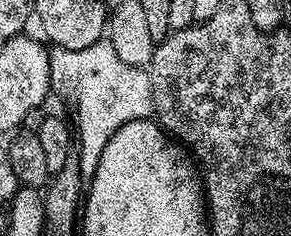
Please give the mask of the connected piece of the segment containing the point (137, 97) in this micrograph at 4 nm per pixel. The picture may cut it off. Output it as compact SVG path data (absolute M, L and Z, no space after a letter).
M106 37L80 51L53 46L49 50L51 90L73 101L76 160L81 176L90 179L98 159L114 131L126 122L147 120L153 114L152 85L147 70L130 66L120 59Z

